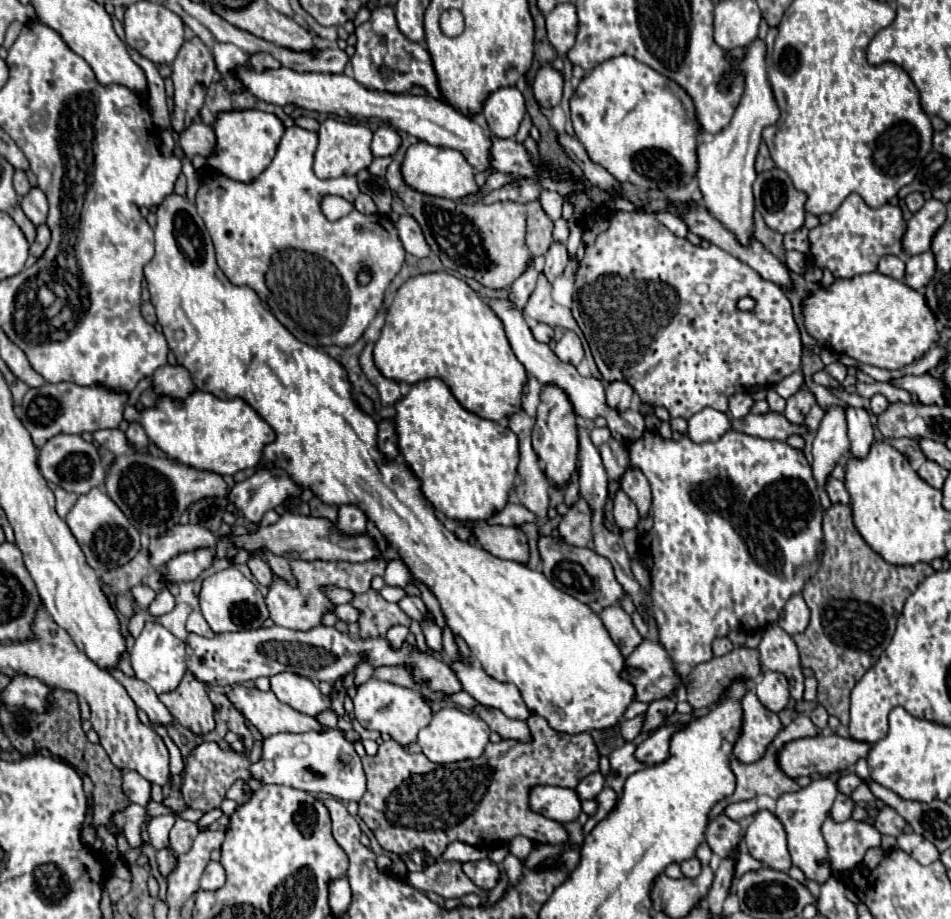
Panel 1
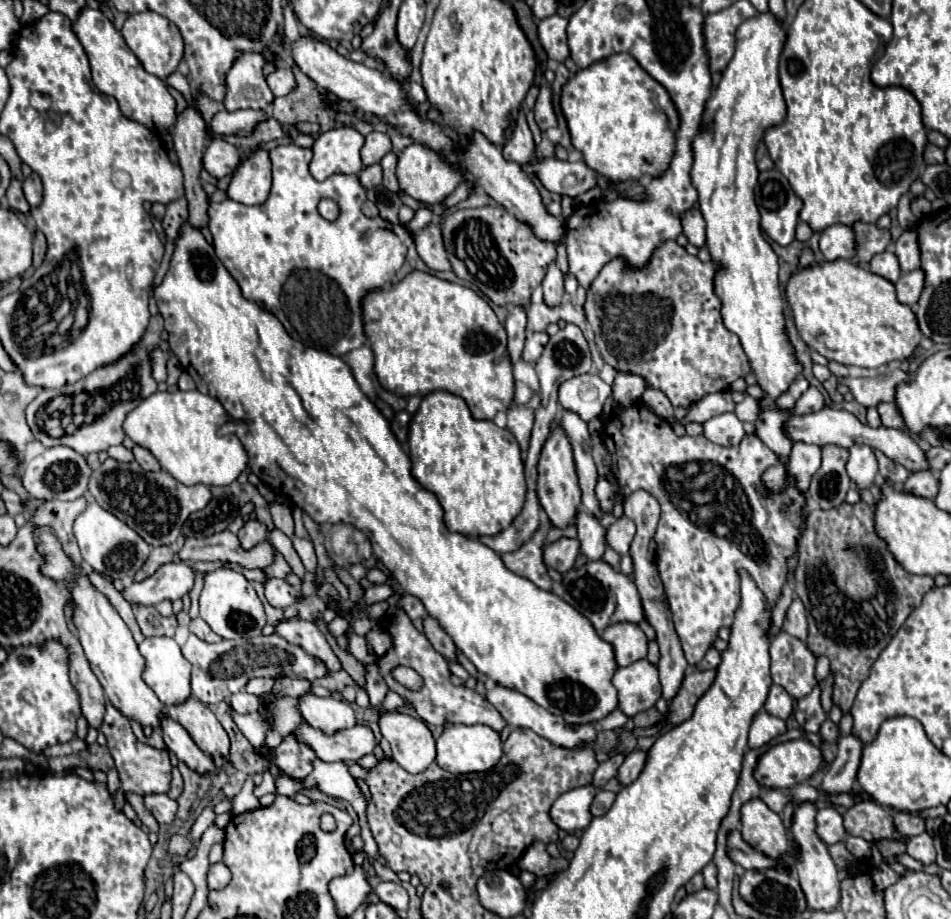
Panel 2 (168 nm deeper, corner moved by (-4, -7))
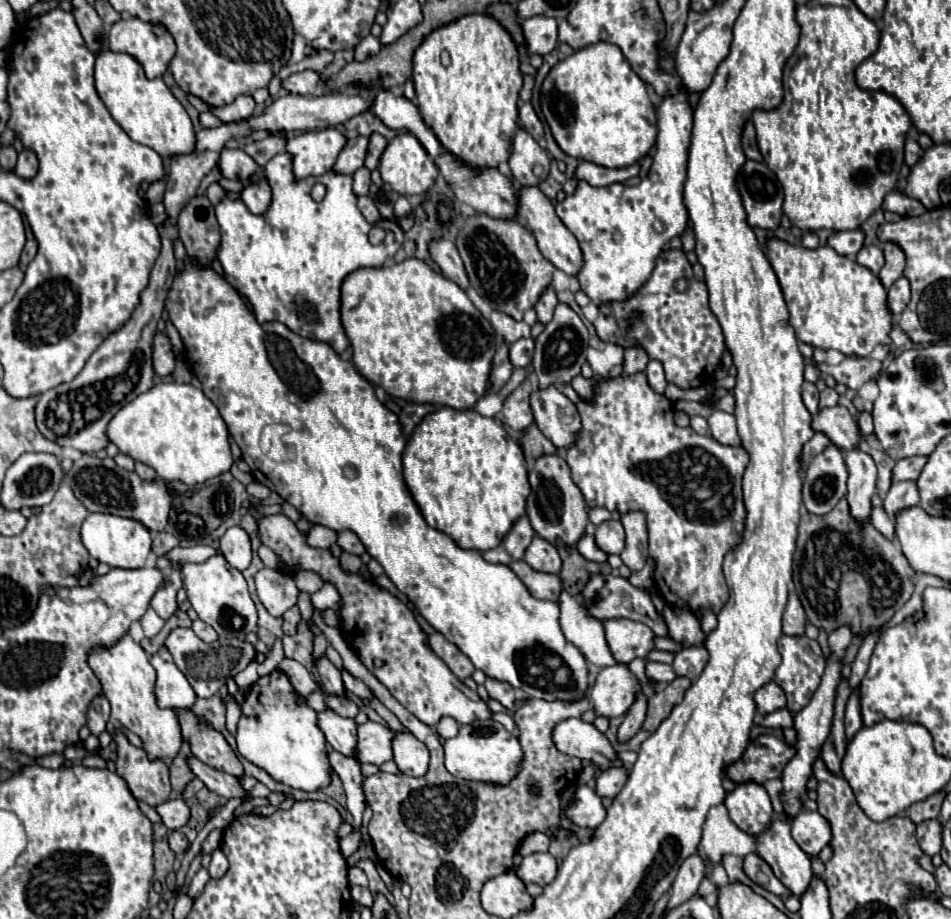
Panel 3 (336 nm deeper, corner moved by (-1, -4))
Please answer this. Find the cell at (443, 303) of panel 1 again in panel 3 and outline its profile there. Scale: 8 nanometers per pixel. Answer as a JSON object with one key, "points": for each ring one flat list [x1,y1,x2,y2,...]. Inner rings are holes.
{"points":[[407,258,393,266,359,268,357,272,351,272,349,276,345,276,345,284,341,284,341,324,345,328,345,334,349,336,349,344,353,350,353,364,355,364,357,372,365,380,373,382,373,386,381,386,387,394,391,394,395,398,421,402,421,404,441,404,441,406,449,406,455,410,465,410,465,408,473,408,477,404,477,400,485,394,485,388,489,388,491,358,495,352,495,332,493,332,489,320,483,318,483,314,473,306,469,296,455,282,451,282,443,274,437,274,435,270,431,270,423,260]]}

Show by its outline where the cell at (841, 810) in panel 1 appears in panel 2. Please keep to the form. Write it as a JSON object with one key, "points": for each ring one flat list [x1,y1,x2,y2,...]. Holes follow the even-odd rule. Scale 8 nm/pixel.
{"points":[[832,807,820,809,818,815,816,815,816,823,818,823,818,835,828,845,834,845,834,843,842,841,844,835,846,835,846,831,844,831,844,819]]}

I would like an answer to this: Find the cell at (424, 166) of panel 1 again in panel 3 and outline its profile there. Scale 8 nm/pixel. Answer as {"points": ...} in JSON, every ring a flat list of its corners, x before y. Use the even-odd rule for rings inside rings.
{"points":[[401,132,393,140,389,140,379,160,379,174,381,174,381,180,401,196,419,196,427,192,427,188,439,176,437,166,433,164,433,158,425,152,425,148,421,148,421,142,411,132]]}

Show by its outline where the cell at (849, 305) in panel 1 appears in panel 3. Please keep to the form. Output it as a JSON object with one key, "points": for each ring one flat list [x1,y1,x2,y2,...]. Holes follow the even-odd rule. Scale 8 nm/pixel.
{"points":[[769,238,765,246,767,246,767,258,779,278,779,284,787,302,789,326,795,330,797,340,821,350,833,348,843,352,845,356,853,356,853,354,869,356,877,344,891,344,889,330,891,330,893,316,887,308,887,292,881,280,873,272,849,260,847,256,837,254,831,246,819,246,809,250,809,248,801,248,801,244,795,246,779,238]]}

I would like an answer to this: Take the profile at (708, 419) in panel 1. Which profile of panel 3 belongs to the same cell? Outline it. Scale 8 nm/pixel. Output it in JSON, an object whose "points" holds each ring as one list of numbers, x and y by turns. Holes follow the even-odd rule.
{"points":[[715,410,709,416,709,428,711,428,711,436,727,446,737,446,741,440,737,438,737,424,735,424,735,416]]}

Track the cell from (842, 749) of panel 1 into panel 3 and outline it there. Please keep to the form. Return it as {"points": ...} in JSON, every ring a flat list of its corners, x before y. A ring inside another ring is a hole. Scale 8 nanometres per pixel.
{"points":[[761,734,749,742,739,760,725,768,725,776,733,782,753,780,763,784,769,778,781,778,785,764,795,756,795,748,787,746,783,738]]}

